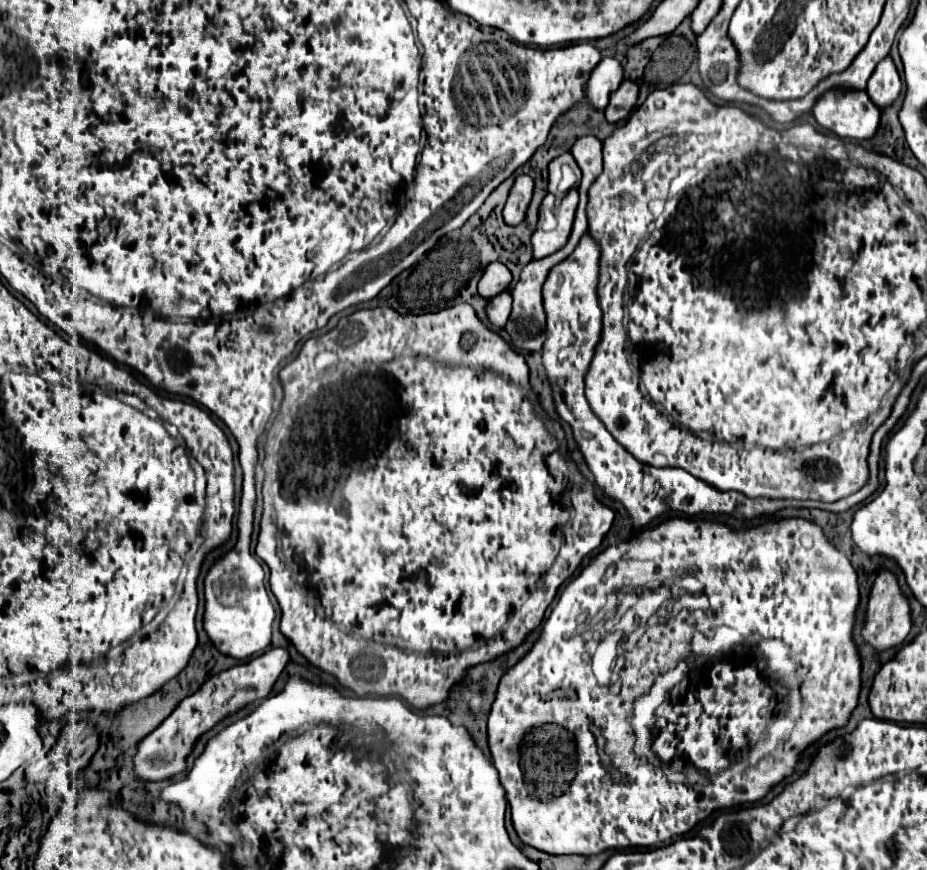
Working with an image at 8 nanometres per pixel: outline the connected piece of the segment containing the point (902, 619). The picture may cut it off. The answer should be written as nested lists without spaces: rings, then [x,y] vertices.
[[[880,571],[878,579],[874,583],[874,589],[870,593],[870,601],[866,605],[864,625],[862,625],[862,631],[860,631],[862,639],[866,643],[870,643],[876,651],[886,651],[886,649],[902,645],[908,631],[910,631],[910,605],[904,599],[904,595],[900,593],[896,577],[888,571]]]

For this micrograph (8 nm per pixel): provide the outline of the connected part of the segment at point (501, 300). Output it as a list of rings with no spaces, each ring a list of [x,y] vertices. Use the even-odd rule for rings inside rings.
[[[508,291],[492,297],[486,305],[486,315],[488,315],[488,321],[496,327],[504,327],[506,321],[508,321],[508,315],[510,315],[510,309],[512,309],[512,295]]]

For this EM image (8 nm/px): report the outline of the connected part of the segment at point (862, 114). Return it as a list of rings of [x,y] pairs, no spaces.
[[[848,93],[848,97],[824,97],[812,111],[818,125],[840,139],[868,141],[876,135],[880,125],[880,109],[872,105],[866,93]]]

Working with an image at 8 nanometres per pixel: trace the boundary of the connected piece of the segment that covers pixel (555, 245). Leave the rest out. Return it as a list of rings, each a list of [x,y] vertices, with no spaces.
[[[572,189],[572,193],[568,193],[562,201],[556,201],[556,197],[552,197],[550,193],[544,197],[540,205],[540,219],[530,241],[534,259],[548,257],[566,245],[576,207],[578,207],[576,189]]]

